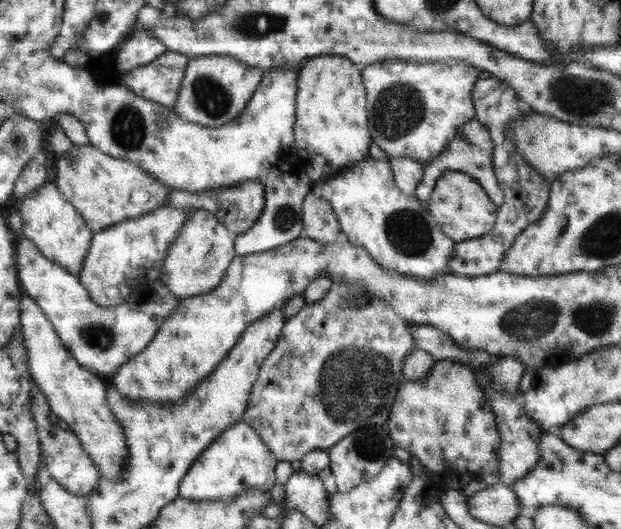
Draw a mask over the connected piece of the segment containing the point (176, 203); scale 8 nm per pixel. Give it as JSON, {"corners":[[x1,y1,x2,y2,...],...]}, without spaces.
{"corners":[[259,180,257,181,240,181,232,186,215,187,213,190,205,190,197,193,189,193,179,190,172,190,166,196,164,207,172,209,202,209,214,216,218,223,227,228,234,237,248,230,260,216,264,206,263,187]]}

